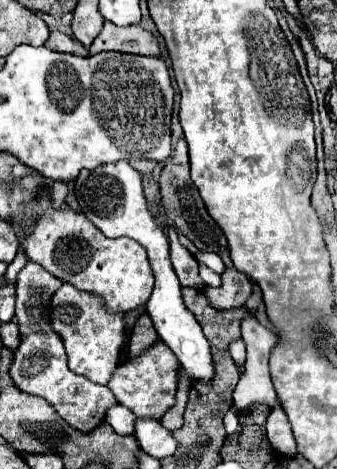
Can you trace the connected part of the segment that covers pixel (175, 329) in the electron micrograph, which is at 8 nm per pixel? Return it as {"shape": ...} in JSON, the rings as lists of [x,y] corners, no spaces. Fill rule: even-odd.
{"shape":[[[116,161],[100,165],[92,171],[82,171],[74,183],[74,195],[78,199],[80,211],[96,225],[106,237],[130,237],[144,245],[148,251],[148,259],[156,277],[156,287],[152,291],[152,297],[146,305],[148,315],[154,321],[154,327],[160,335],[160,339],[172,349],[172,353],[178,357],[180,365],[188,373],[192,381],[210,383],[214,377],[214,363],[210,345],[198,327],[194,315],[184,307],[182,295],[180,295],[180,283],[174,273],[174,267],[170,263],[168,253],[168,237],[166,233],[154,223],[154,217],[150,215],[146,207],[146,199],[142,193],[142,179],[136,169],[130,167],[128,161]]]}

